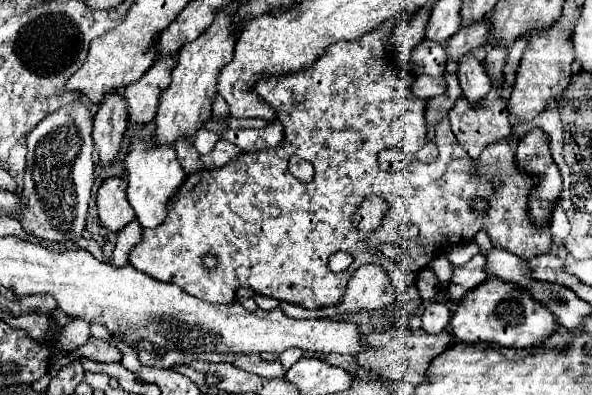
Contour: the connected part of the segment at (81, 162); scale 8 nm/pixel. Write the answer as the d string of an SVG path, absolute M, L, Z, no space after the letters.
M79 98L61 106L59 110L47 114L43 122L27 136L27 170L23 196L27 210L23 212L21 224L27 232L53 240L53 242L71 242L79 238L85 228L85 216L89 208L89 196L93 186L93 114L89 104Z

